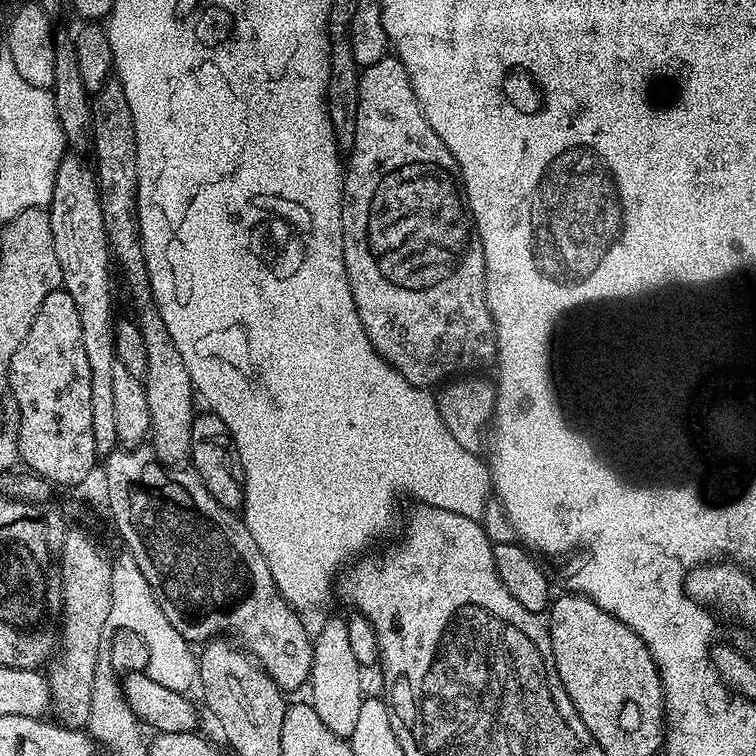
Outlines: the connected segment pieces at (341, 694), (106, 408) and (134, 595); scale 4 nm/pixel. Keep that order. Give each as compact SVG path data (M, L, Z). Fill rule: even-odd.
M328 620L320 628L320 633L315 633L312 645L312 697L310 703L312 709L334 730L334 734L351 738L354 734L354 725L358 723L358 713L362 711L362 702L366 699L364 692L364 680L360 677L360 660L356 657L356 648L352 645L352 636L348 633L348 624L344 620Z
M66 154L60 159L58 166L58 174L54 178L54 194L49 202L47 209L50 218L50 234L54 234L54 254L58 254L58 266L62 270L62 288L63 291L70 294L70 298L74 298L74 306L78 310L78 319L82 326L82 343L86 349L86 358L90 365L90 412L94 414L94 446L96 447L97 457L107 458L118 444L118 430L116 428L116 410L114 407L114 393L112 390L112 371L117 364L116 359L116 323L114 315L112 316L112 272L108 269L108 260L110 264L110 249L108 247L108 235L106 234L106 226L102 222L102 206L100 205L100 190L96 184L96 174L91 163L88 164L80 156L72 156Z
M121 551L120 557L115 557L112 566L112 615L111 623L119 628L129 628L138 634L142 634L142 638L146 638L146 650L150 650L150 662L146 669L150 678L154 678L154 682L166 686L166 690L174 690L185 694L191 693L198 684L198 656L195 651L191 652L189 641L182 638L182 634L178 634L178 630L174 630L174 626L170 626L170 618L166 618L166 614L162 614L162 606L158 606L156 595L152 592L150 582L146 582L146 578L142 574L142 570L138 570L138 566L134 562L134 558L127 552Z

